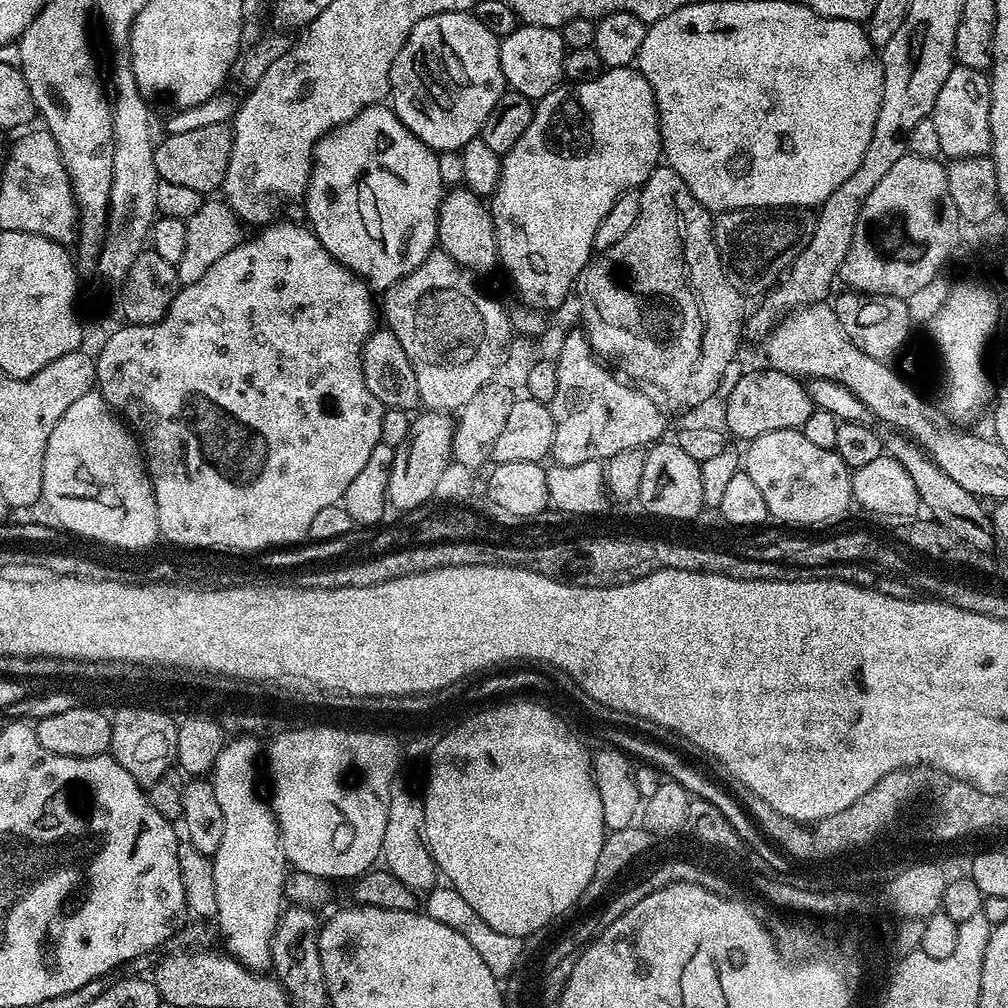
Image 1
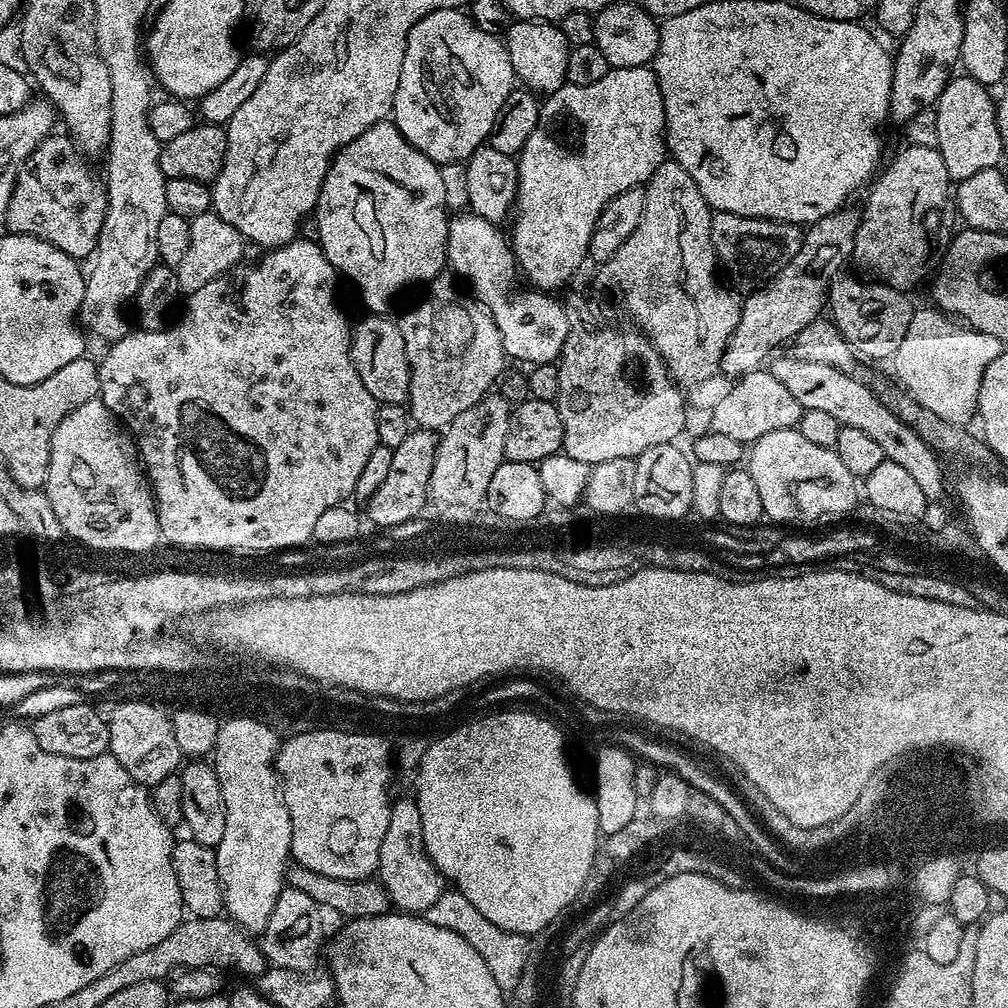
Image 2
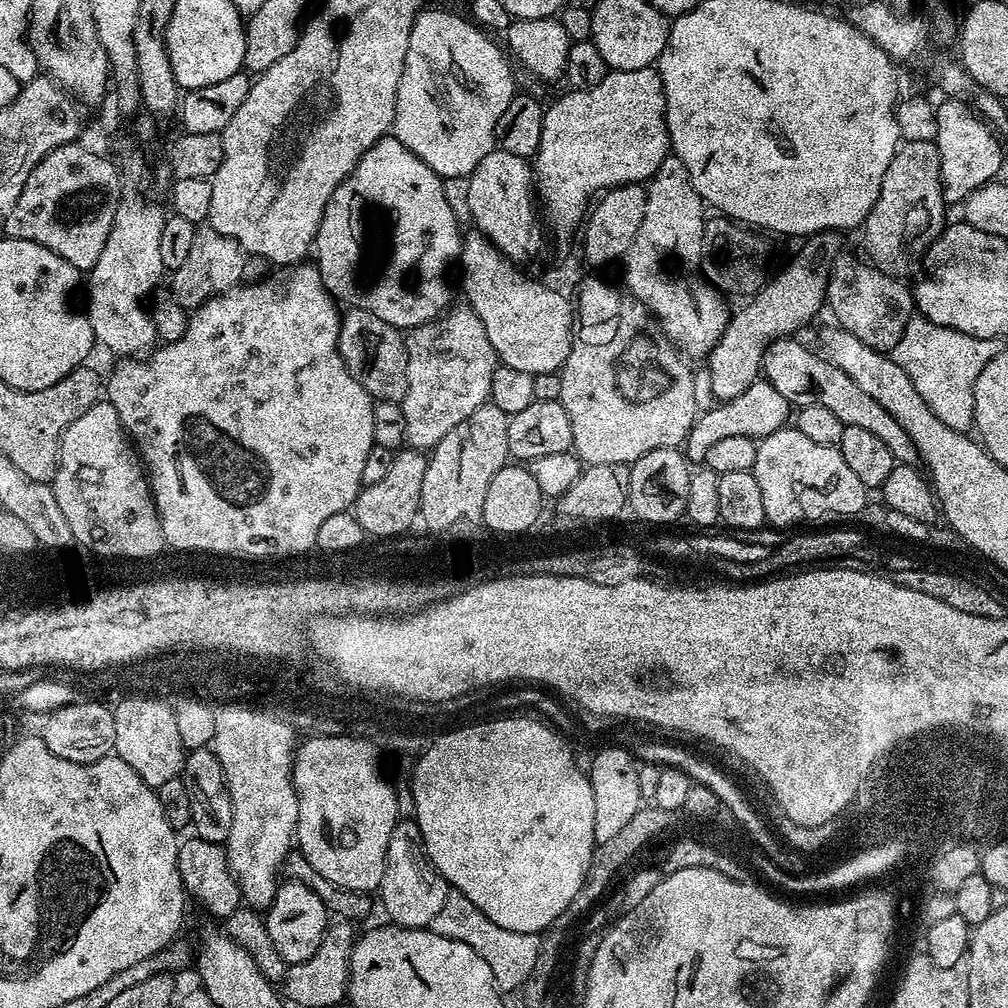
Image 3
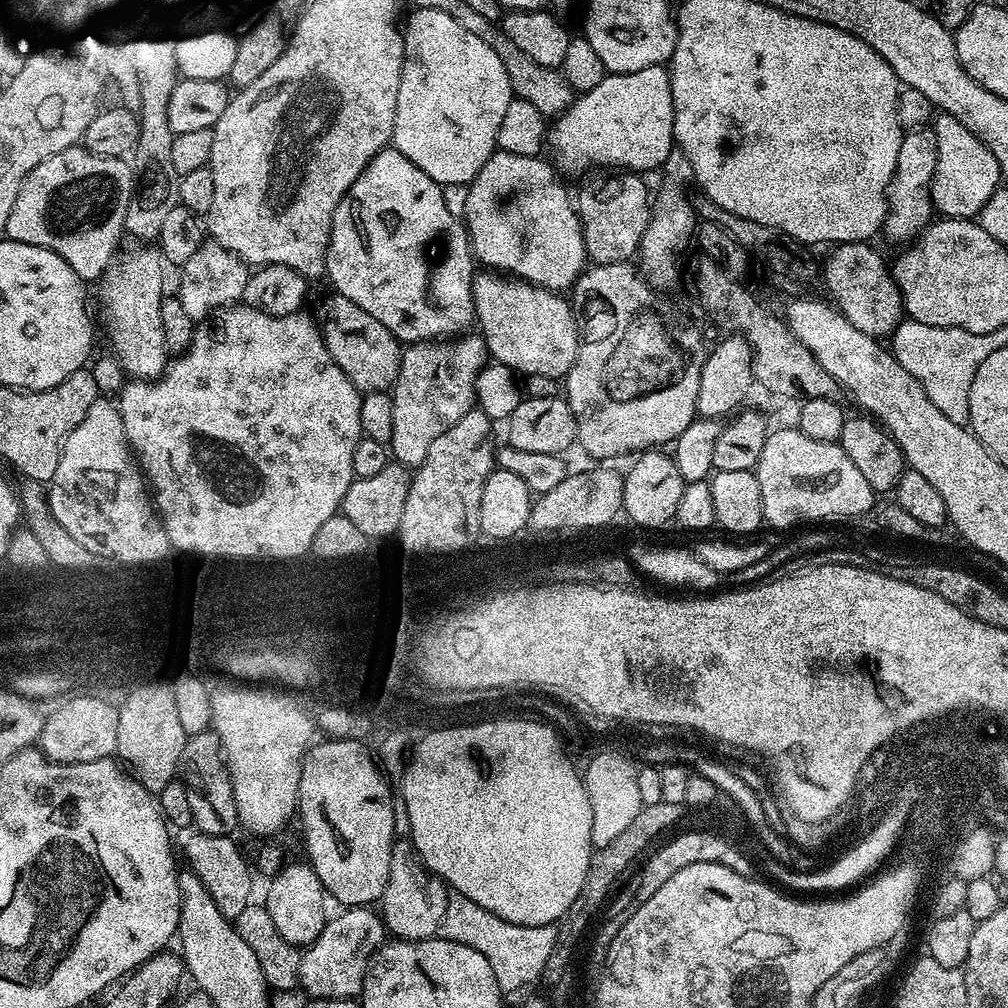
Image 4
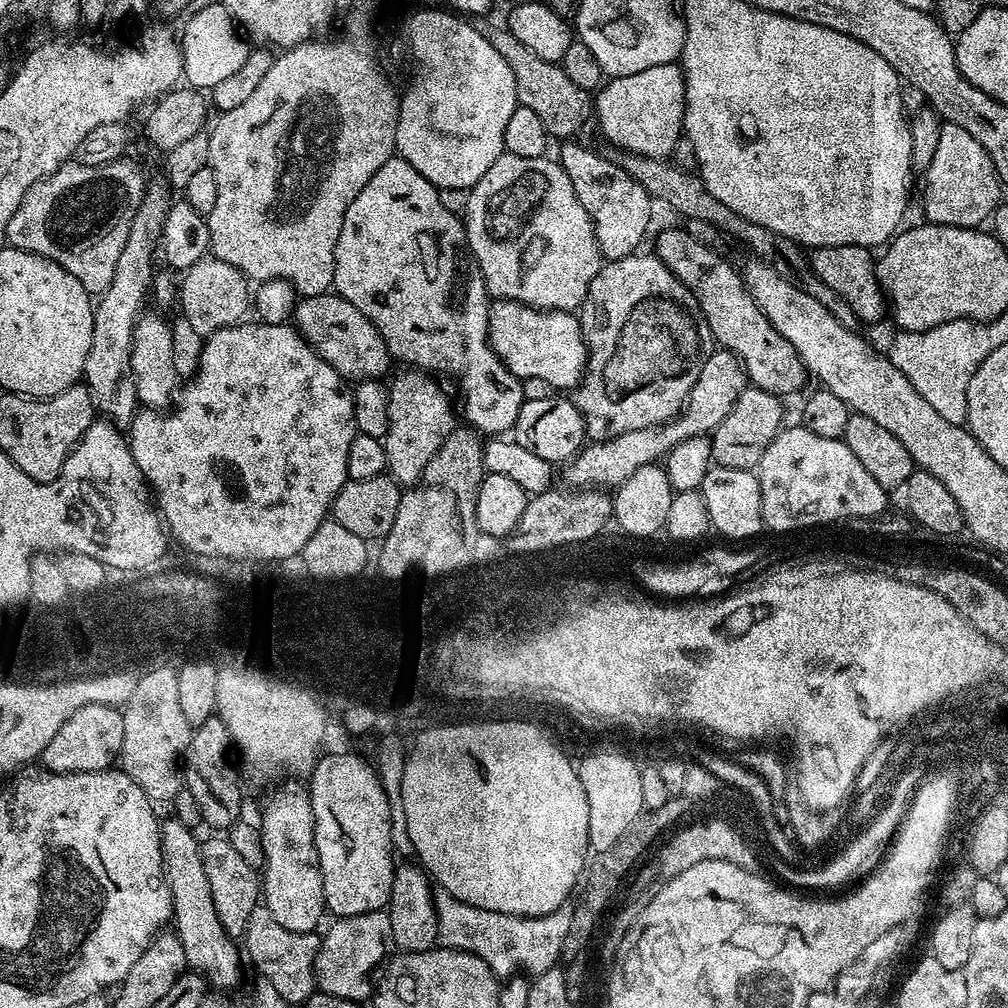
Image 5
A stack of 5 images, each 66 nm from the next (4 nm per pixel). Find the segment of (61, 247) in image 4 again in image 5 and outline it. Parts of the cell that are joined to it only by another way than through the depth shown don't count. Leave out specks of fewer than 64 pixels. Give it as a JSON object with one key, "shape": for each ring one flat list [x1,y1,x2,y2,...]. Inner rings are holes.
{"shape":[[129,158,102,165,64,164,54,174,34,182,22,198,22,206,14,210,10,226,6,226,6,241,11,247,26,250,58,262,89,294,103,294,114,282,118,258,130,238,134,214,144,197,146,176]]}

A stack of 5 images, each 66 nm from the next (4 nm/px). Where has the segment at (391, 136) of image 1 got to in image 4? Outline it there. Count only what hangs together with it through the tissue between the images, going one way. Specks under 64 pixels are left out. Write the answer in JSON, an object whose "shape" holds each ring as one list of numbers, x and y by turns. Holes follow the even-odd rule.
{"shape":[[386,147,378,153,374,159,362,170,362,174,350,186,348,193,342,198,338,210,334,212,332,219,332,233,329,238,328,253,325,255,325,273,326,280,333,284,335,295,350,298,354,306,362,306,366,314,371,314,377,320,394,334,394,338,399,340,401,345,409,346,412,344,427,344,445,338,455,338,469,331,468,327,473,327,476,319,476,306,472,297,472,278,474,275,474,253,472,250,472,241,468,239,467,227,462,223,461,217,450,214,446,210,446,198,441,184,434,182,430,174,418,170,410,158,403,156,400,151,394,147]]}

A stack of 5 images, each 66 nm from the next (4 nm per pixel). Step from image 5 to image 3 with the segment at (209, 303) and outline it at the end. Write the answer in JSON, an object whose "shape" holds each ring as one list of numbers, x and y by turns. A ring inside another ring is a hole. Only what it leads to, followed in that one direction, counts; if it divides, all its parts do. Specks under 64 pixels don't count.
{"shape":[[211,226,197,227,194,243,190,246,190,255,186,257,186,262,182,262,182,266,171,273,172,296,186,310,199,308,210,298,229,292,245,279,244,259,245,250,234,238,226,238,226,234,220,234]]}

